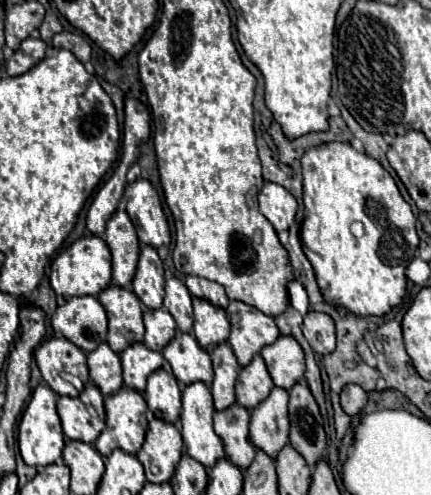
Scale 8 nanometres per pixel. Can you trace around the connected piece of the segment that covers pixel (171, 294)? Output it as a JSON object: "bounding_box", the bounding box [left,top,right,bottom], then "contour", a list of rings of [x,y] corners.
{"bounding_box":[164,277,192,333],"contour":[[[176,277],[166,281],[164,309],[170,311],[182,333],[192,333],[192,295]]]}

